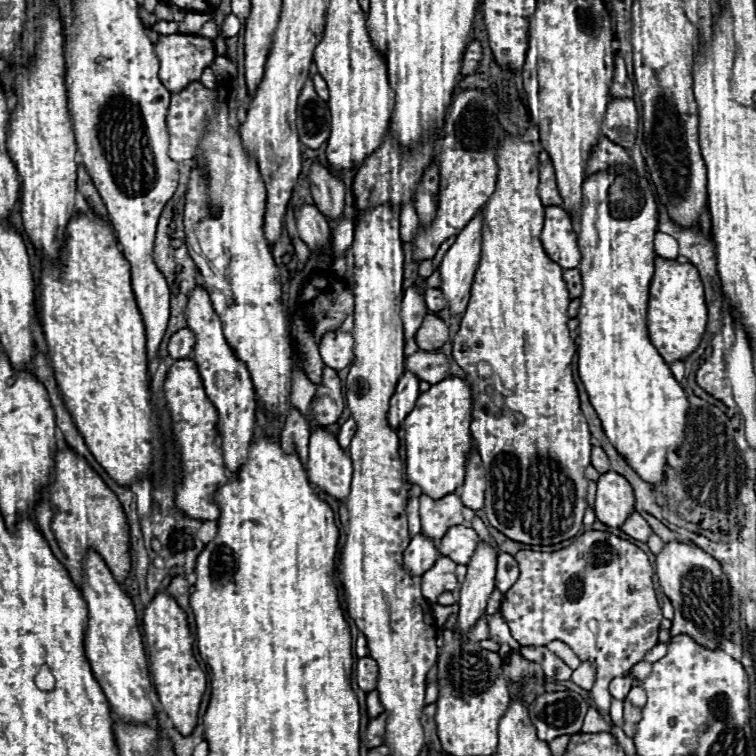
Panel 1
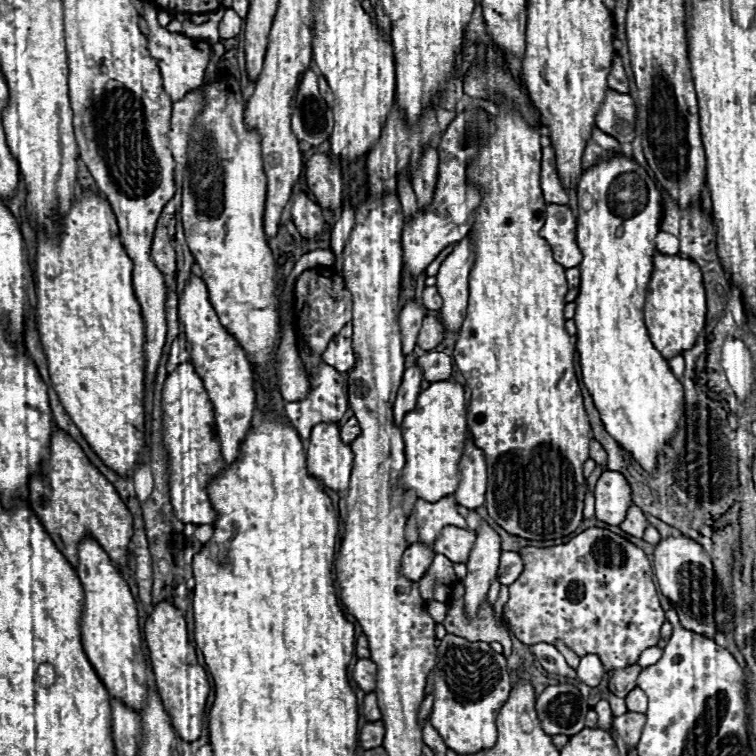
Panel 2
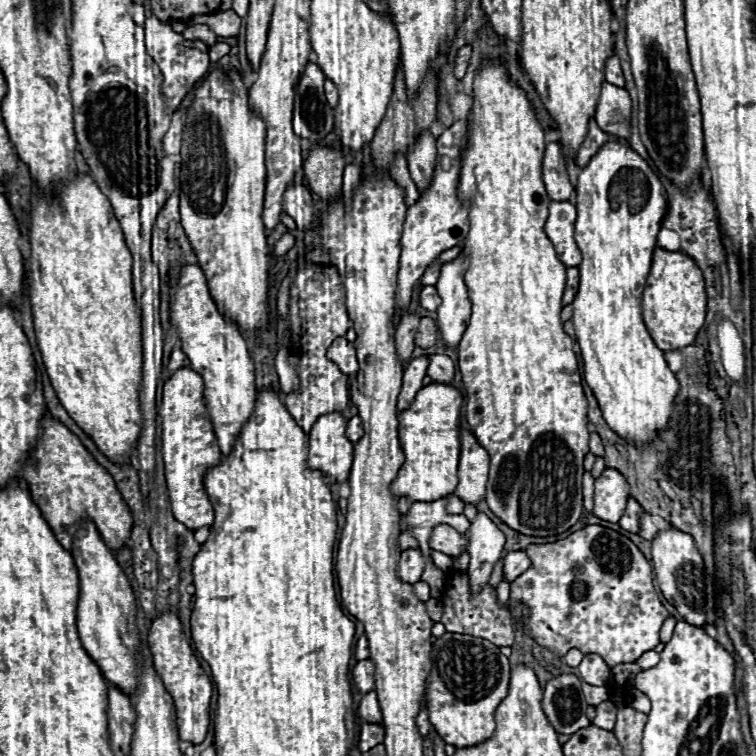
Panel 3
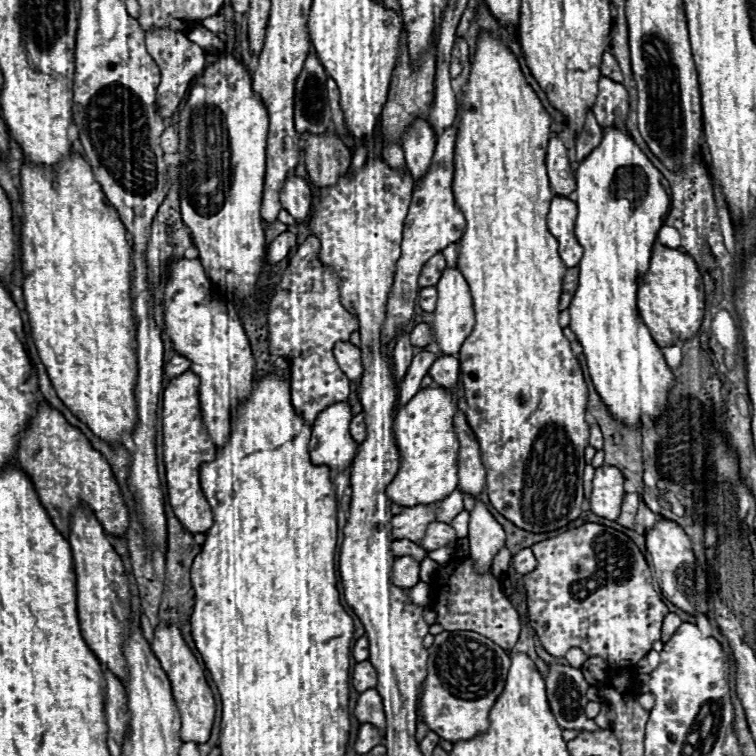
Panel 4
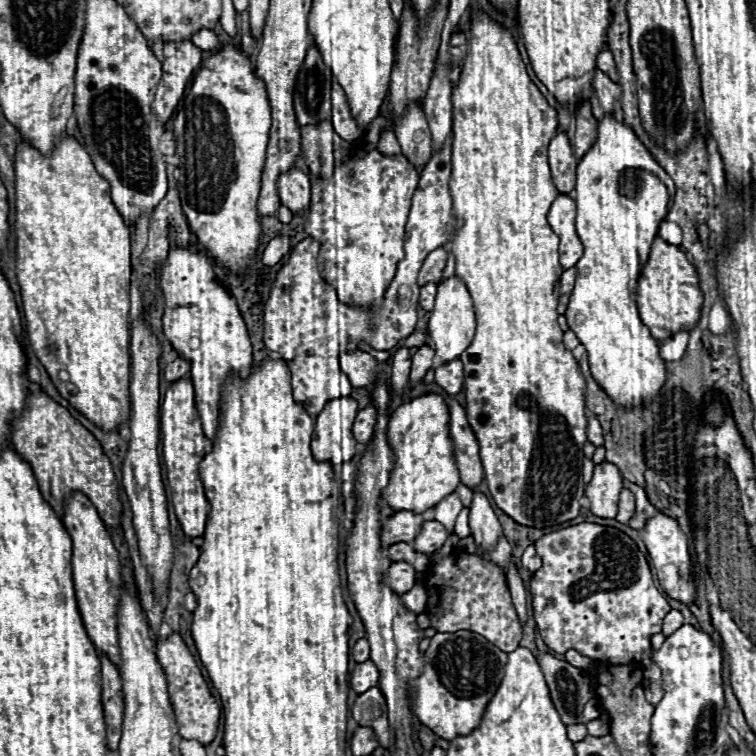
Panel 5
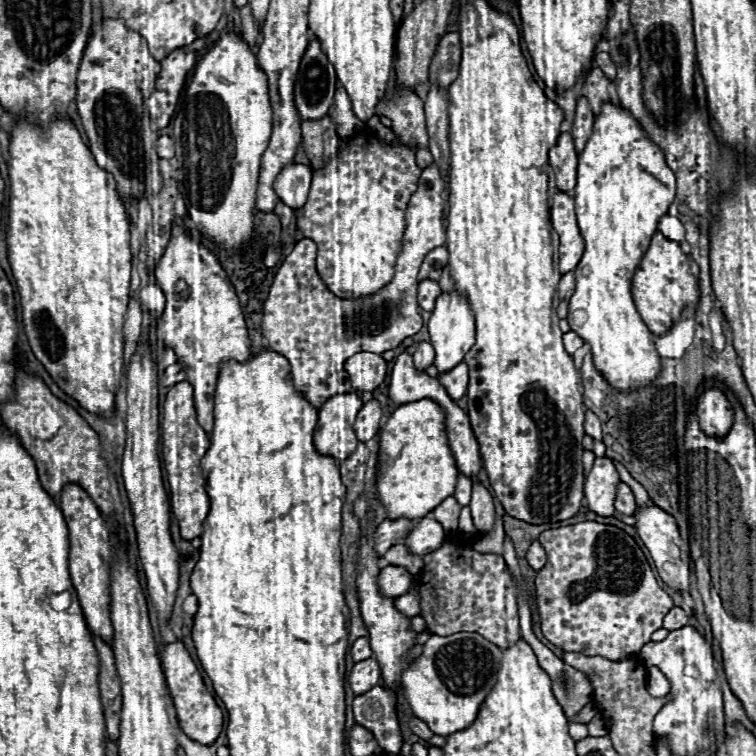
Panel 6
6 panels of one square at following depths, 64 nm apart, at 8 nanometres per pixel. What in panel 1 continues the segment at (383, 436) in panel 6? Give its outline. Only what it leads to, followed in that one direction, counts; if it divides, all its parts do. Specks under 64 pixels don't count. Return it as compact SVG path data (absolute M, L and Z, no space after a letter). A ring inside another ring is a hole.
M446 378L422 392L414 410L402 422L406 442L406 480L420 486L422 492L434 500L456 492L464 484L466 454L474 448L470 422L472 394L464 380Z

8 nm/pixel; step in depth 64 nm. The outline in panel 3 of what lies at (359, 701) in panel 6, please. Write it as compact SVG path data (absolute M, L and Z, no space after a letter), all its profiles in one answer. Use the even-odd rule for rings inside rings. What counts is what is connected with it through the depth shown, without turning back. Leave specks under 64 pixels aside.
M368 692L364 694L364 698L360 700L360 706L358 706L358 716L368 722L368 724L380 724L382 722L382 712L380 712L380 704L378 704L378 698L376 698L376 692Z

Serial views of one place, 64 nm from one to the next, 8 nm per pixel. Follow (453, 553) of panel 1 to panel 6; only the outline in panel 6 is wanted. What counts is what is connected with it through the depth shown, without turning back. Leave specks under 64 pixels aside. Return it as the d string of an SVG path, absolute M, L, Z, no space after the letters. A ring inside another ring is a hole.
M422 518L412 526L408 536L404 538L404 544L412 554L424 556L424 554L430 554L432 550L440 548L444 542L444 536L446 534L444 534L444 528L440 522Z

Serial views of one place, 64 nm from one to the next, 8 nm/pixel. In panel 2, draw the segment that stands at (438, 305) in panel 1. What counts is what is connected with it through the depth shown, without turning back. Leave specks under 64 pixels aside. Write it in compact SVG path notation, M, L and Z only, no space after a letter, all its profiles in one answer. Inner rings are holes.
M426 286L422 292L422 304L426 310L440 310L442 306L442 298L438 296L436 286Z

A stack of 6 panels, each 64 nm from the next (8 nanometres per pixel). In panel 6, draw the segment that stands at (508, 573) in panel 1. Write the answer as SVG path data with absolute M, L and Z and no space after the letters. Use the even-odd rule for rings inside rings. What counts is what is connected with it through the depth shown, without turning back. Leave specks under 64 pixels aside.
M538 540L532 542L532 546L530 546L528 554L526 554L526 560L528 560L528 564L530 564L534 570L540 570L540 568L546 564L546 552L544 552L544 548L540 546Z

